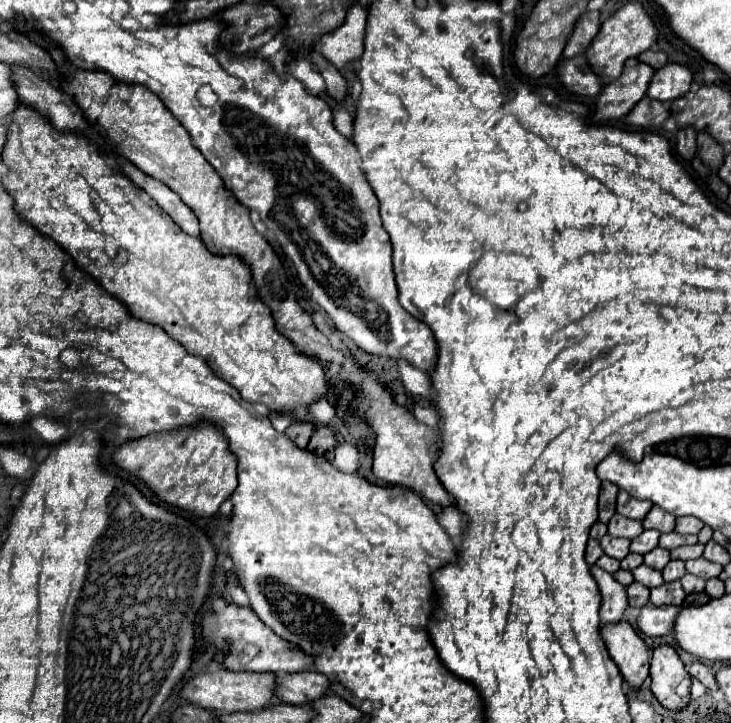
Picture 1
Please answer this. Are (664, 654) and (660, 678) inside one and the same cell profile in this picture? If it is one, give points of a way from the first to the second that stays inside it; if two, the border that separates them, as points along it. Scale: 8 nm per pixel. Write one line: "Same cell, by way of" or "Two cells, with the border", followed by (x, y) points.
Same cell, by way of (664, 678)

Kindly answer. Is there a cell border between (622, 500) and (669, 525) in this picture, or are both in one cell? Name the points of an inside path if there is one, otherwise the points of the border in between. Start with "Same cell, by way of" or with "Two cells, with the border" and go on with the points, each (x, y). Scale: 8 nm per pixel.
Two cells, with the border (642, 522), (645, 520), (646, 514), (649, 514), (649, 511), (654, 506)

